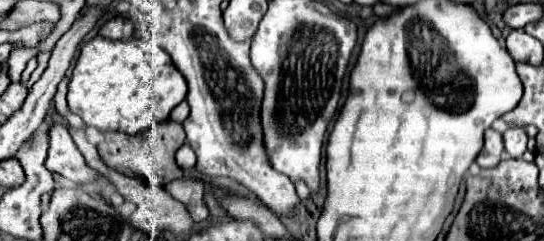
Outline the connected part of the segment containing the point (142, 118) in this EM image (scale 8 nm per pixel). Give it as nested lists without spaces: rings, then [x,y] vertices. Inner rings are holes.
[[[117,16],[109,20],[93,40],[81,46],[69,82],[67,102],[71,112],[81,116],[85,126],[135,136],[157,122],[165,122],[171,110],[183,102],[187,82],[169,54],[157,42],[135,38],[134,32],[130,20]]]

